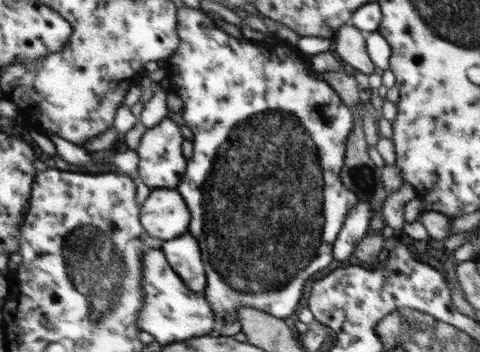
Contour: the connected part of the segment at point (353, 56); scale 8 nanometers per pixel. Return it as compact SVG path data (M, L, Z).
M350 23L338 28L334 39L336 40L336 53L345 63L367 76L379 71L370 60L366 45L366 34Z

